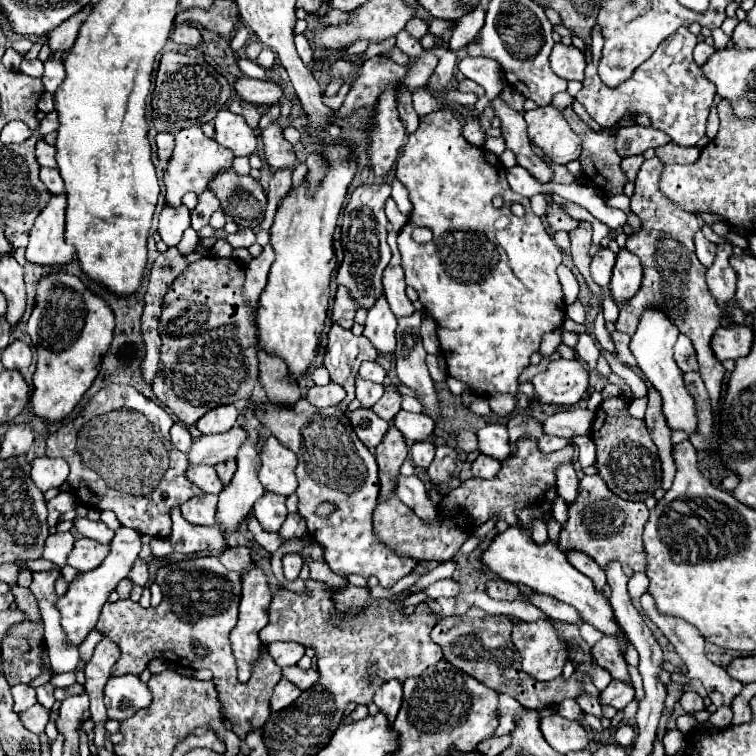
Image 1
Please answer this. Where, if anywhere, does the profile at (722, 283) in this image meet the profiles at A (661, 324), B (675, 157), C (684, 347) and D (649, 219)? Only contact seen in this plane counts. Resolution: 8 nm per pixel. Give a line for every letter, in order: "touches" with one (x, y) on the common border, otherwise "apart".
A: apart
B: apart
C: apart
D: touches (709, 291)

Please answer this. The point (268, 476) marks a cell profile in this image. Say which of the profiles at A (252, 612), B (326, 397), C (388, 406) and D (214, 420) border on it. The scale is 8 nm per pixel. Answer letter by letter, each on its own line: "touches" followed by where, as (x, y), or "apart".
A: apart
B: apart
C: apart
D: apart

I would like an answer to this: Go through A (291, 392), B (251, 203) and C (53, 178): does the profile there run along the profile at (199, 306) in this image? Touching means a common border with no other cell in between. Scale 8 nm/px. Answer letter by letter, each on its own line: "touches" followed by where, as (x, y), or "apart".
A: touches (257, 363)
B: apart
C: apart

